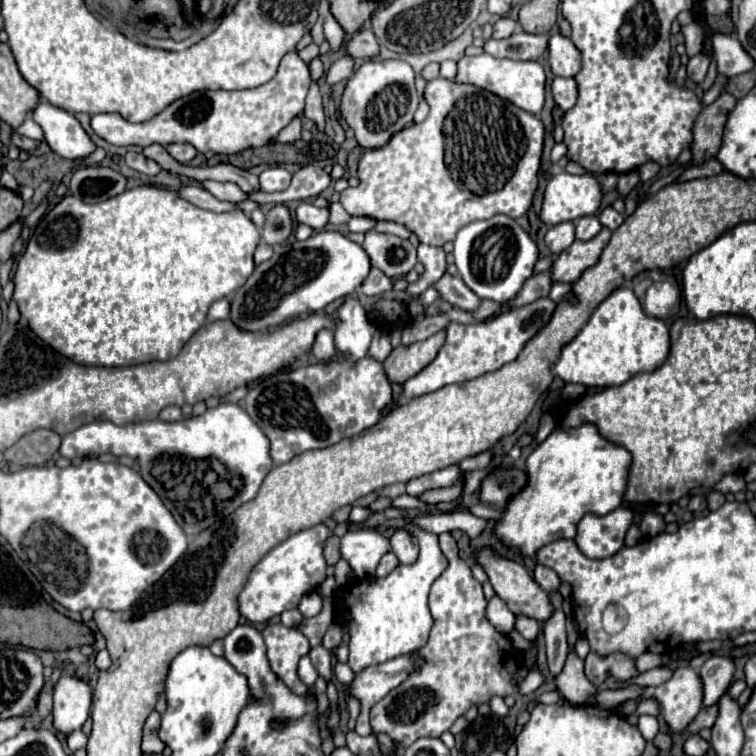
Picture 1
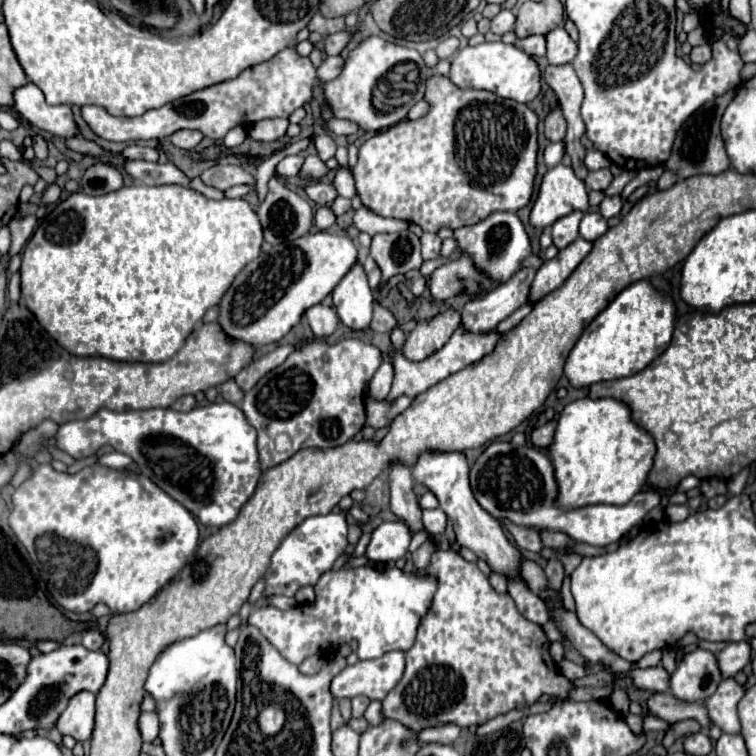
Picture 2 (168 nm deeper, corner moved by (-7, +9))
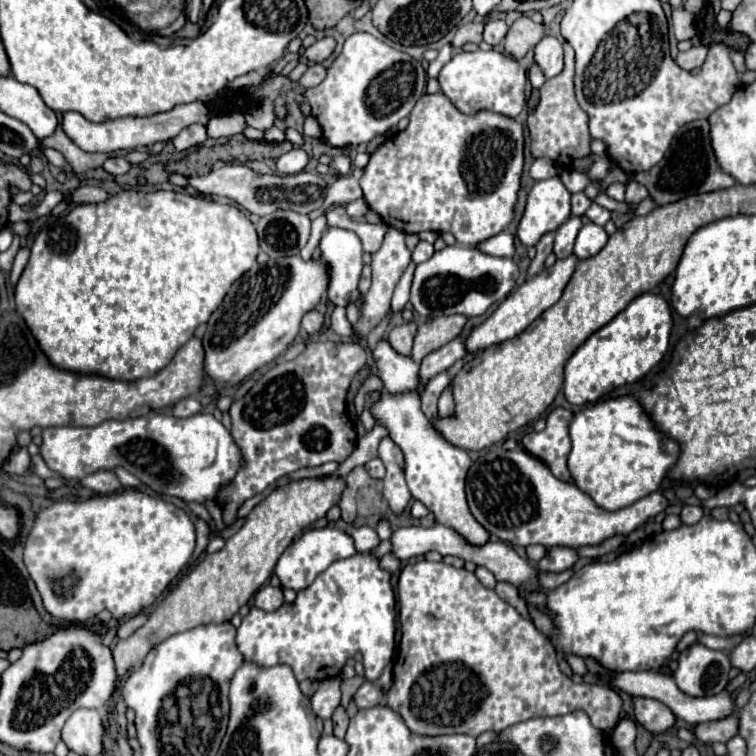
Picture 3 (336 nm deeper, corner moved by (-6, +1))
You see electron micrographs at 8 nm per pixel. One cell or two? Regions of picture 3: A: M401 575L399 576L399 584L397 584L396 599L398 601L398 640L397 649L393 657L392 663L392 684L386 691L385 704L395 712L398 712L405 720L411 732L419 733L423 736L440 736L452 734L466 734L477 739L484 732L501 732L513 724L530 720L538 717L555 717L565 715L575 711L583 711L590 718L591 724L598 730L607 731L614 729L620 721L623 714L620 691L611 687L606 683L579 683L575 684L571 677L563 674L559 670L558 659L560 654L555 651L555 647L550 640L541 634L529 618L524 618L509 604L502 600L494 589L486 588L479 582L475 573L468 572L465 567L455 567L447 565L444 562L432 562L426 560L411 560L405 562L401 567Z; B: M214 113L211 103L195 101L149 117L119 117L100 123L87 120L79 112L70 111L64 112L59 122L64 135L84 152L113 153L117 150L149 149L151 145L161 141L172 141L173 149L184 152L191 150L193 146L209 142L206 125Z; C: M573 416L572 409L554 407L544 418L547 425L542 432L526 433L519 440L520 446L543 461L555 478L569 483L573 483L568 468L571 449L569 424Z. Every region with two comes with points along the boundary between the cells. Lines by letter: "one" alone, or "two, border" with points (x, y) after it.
A: one
B: two, border (205, 125), (202, 123), (191, 123), (172, 141)
C: one

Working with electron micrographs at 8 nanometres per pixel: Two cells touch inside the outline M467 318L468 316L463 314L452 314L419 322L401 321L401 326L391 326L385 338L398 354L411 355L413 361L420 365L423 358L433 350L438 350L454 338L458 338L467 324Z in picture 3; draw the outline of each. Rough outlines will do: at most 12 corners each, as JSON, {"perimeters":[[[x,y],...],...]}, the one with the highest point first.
{"perimeters":[[[468,316],[419,320],[412,353],[423,358],[458,338]],[[401,321],[385,338],[398,354],[412,353],[418,322]]]}

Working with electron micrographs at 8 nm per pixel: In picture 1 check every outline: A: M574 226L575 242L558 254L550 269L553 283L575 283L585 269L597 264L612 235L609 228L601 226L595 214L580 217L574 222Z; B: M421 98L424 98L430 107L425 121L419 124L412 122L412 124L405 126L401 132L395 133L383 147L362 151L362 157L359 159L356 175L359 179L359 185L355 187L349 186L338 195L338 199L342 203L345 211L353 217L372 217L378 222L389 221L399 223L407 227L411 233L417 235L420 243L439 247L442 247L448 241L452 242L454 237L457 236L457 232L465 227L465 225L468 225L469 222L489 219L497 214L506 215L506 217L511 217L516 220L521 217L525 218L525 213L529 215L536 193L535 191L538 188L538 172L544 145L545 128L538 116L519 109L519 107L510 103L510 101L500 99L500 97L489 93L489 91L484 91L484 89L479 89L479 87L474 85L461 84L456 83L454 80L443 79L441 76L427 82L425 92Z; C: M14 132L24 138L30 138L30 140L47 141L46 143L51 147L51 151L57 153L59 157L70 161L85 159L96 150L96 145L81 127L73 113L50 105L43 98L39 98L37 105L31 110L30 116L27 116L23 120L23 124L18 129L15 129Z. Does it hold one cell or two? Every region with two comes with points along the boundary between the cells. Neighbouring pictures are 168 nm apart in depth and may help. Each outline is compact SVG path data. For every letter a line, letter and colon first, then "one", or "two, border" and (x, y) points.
A: two, border (602, 226), (598, 233), (588, 240), (576, 240)
B: one
C: two, border (30, 115), (30, 118), (41, 129), (44, 139)

